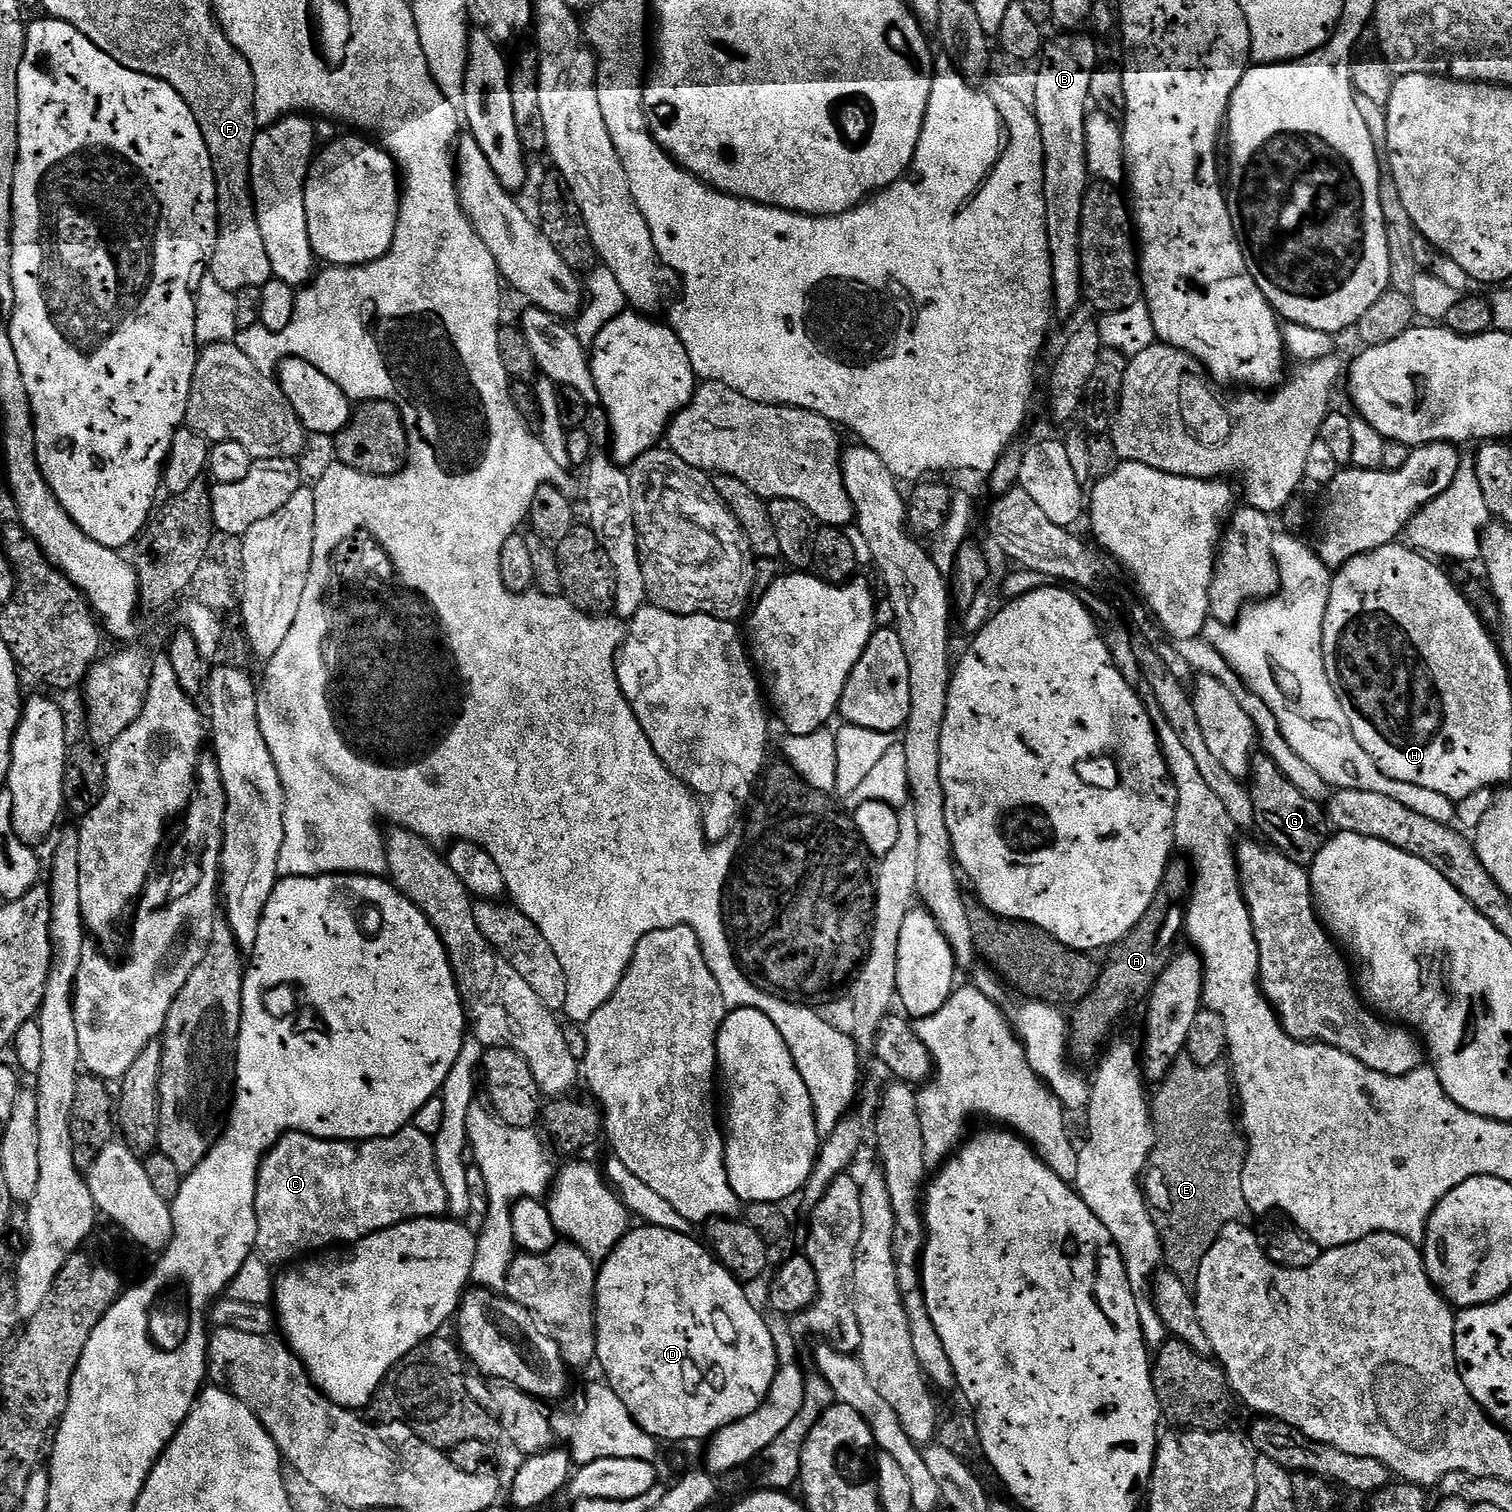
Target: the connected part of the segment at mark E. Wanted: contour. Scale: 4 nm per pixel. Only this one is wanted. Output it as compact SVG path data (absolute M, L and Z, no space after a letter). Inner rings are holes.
M1186 1054L1179 1056L1174 1062L1172 1071L1164 1077L1160 1088L1154 1092L1154 1099L1151 1101L1152 1123L1156 1130L1156 1145L1152 1147L1152 1155L1148 1158L1148 1166L1146 1169L1146 1179L1143 1181L1142 1187L1144 1195L1148 1201L1148 1213L1154 1222L1154 1226L1160 1235L1160 1241L1164 1247L1164 1260L1167 1267L1174 1274L1178 1274L1178 1278L1184 1284L1189 1286L1195 1285L1196 1275L1202 1266L1202 1258L1206 1258L1206 1254L1210 1250L1210 1246L1214 1246L1214 1242L1218 1238L1218 1234L1222 1234L1222 1230L1228 1224L1234 1224L1245 1219L1248 1212L1248 1203L1242 1194L1242 1174L1246 1166L1246 1158L1248 1157L1248 1142L1242 1131L1241 1125L1238 1123L1238 1112L1232 1109L1232 1100L1234 1104L1234 1077L1223 1063L1214 1066L1198 1066L1198 1062L1194 1062Z

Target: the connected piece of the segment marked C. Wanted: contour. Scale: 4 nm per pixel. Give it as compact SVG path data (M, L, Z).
M409 1126L393 1136L359 1142L319 1140L304 1132L286 1132L260 1164L255 1251L269 1265L287 1265L305 1254L315 1253L312 1252L315 1248L328 1248L331 1244L351 1246L370 1234L384 1232L407 1220L440 1218L447 1212L448 1198L436 1165L436 1145L433 1137L422 1134L422 1130Z

